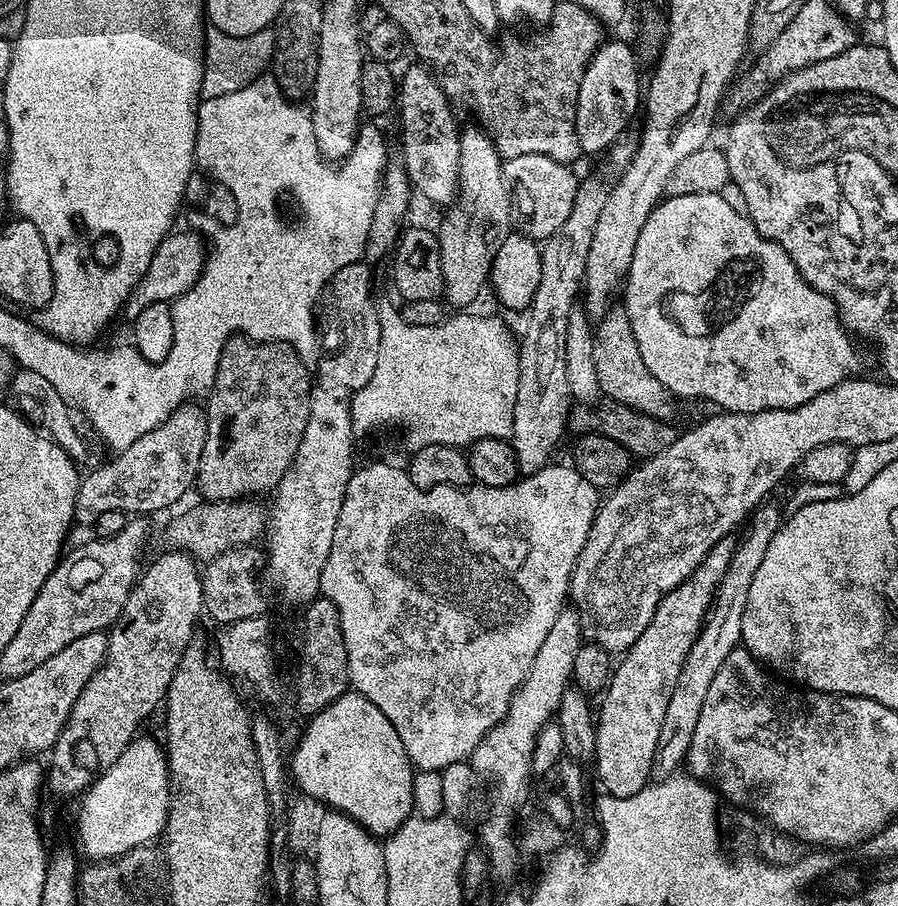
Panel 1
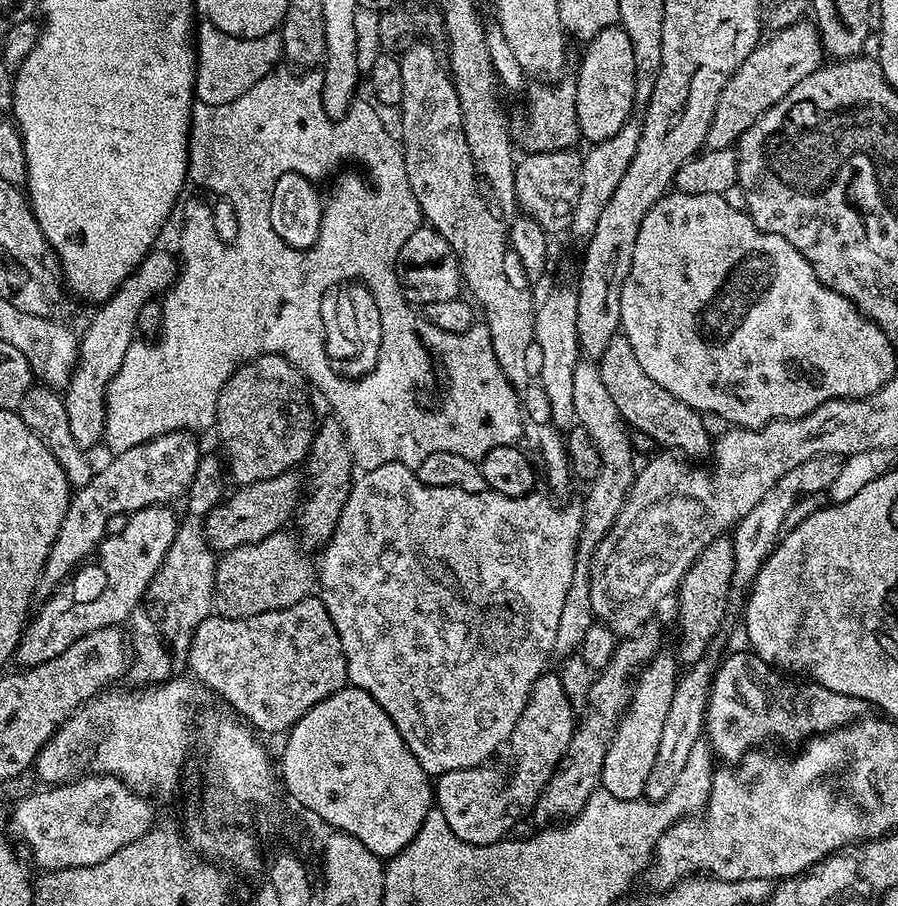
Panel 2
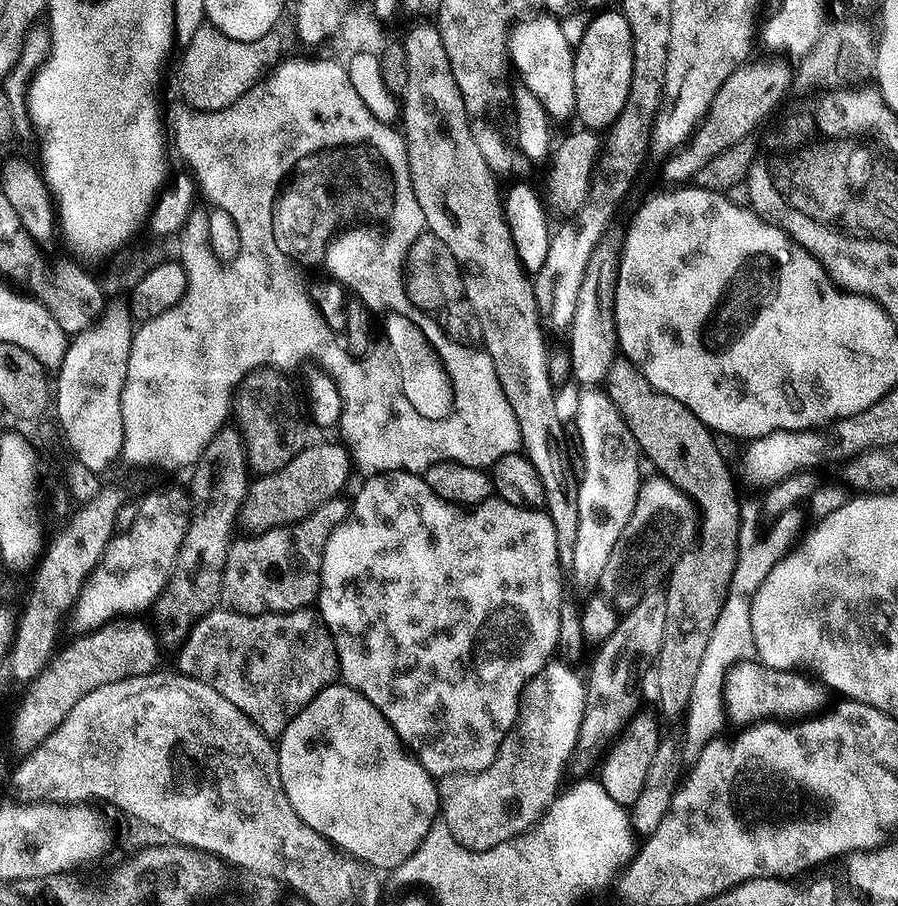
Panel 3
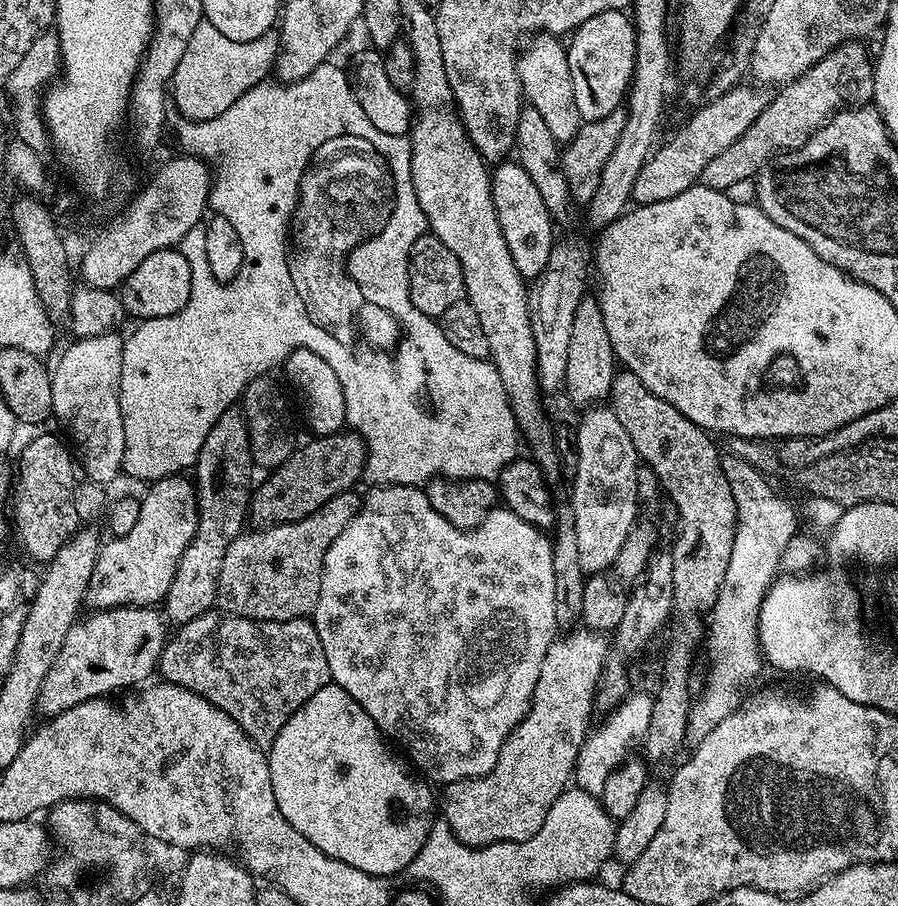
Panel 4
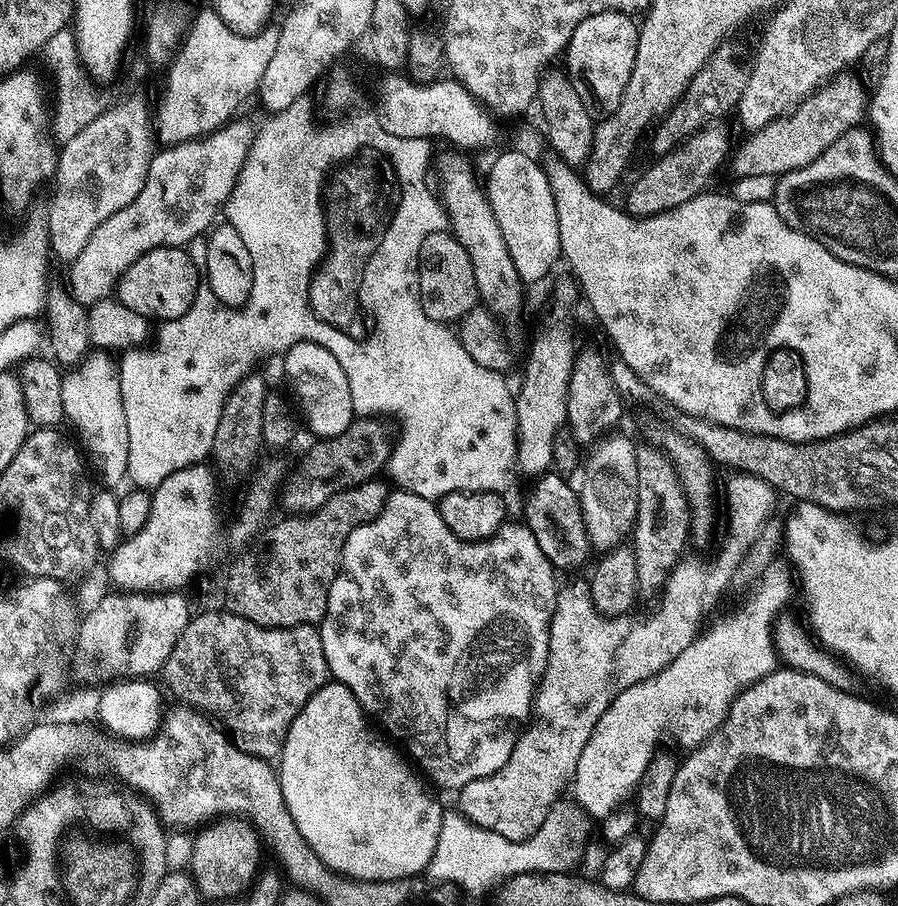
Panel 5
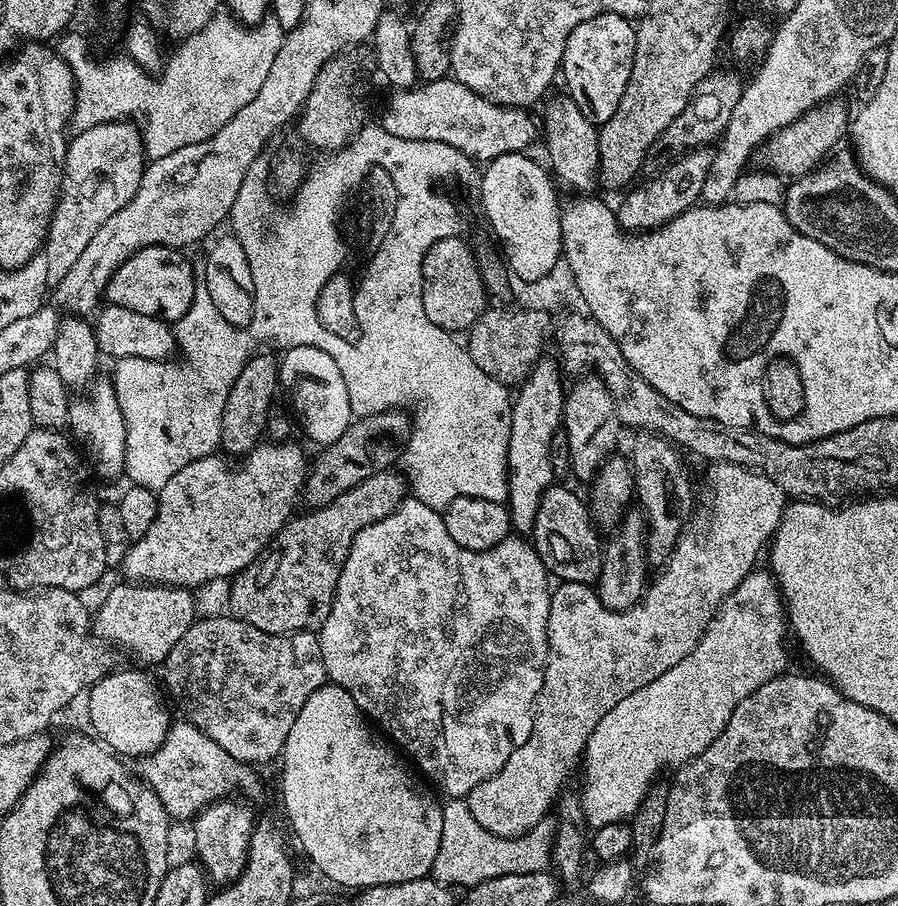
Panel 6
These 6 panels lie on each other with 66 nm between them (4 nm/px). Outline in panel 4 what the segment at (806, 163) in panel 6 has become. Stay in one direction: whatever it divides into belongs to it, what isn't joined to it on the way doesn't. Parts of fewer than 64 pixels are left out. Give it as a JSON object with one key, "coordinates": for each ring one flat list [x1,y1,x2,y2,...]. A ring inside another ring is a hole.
{"coordinates":[[837,43,800,79,781,87,777,91,780,93,765,103,764,111,750,130,746,130,746,134,742,134,734,146,722,150,722,154,718,154,718,158,714,158,706,170,702,170,699,183,710,190,725,192,737,182,753,179,767,165,764,163,774,159,779,152,788,152,791,148,803,149,837,110,867,105,873,99,875,77,873,57,863,43]]}

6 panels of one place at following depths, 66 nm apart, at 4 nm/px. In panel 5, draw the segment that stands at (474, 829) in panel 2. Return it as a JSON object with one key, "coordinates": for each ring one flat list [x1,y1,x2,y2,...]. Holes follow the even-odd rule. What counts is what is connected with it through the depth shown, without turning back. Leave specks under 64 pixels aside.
{"coordinates":[[743,474,729,475,728,480,728,537,724,540,724,549,720,557,709,568,700,564,677,564,664,584,659,597,660,609,653,616,645,618,641,624,632,624,627,628,625,621,611,616,602,616,592,604,592,596,588,593,588,580,576,580,559,589,556,593,556,610,552,614,552,625,548,631,548,665,534,697,534,715,528,729,516,736,514,750,510,750,510,758,506,758,506,766,486,778,478,778,464,788,459,789,460,805,458,811,471,824,490,830,494,834,502,834,502,838,511,840,529,840,546,822,546,814,558,803,560,796,571,785,578,758,582,758,582,750,586,750,586,742,590,742,590,734,594,734,594,726,606,714,610,702,622,690,634,686,643,680,656,676,682,650,691,648,696,637,701,635,700,623,704,620,704,604,712,608,720,600,724,587,732,580,732,571,740,562,744,551,755,542,772,507,778,499,777,493,769,484,762,482,757,476]]}

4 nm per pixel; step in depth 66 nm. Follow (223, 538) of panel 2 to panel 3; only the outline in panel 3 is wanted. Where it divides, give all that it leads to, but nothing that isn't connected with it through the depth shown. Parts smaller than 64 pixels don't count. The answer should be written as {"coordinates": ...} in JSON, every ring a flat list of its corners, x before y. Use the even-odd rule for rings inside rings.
{"coordinates":[[335,443,316,444,313,448,312,445,306,446,294,458,290,458,282,470,265,476,257,475,249,483,248,493,240,506,239,527,244,527,245,533,257,536,266,530,297,524,318,510,318,506,339,497,348,475,353,475,354,465,343,443]]}

